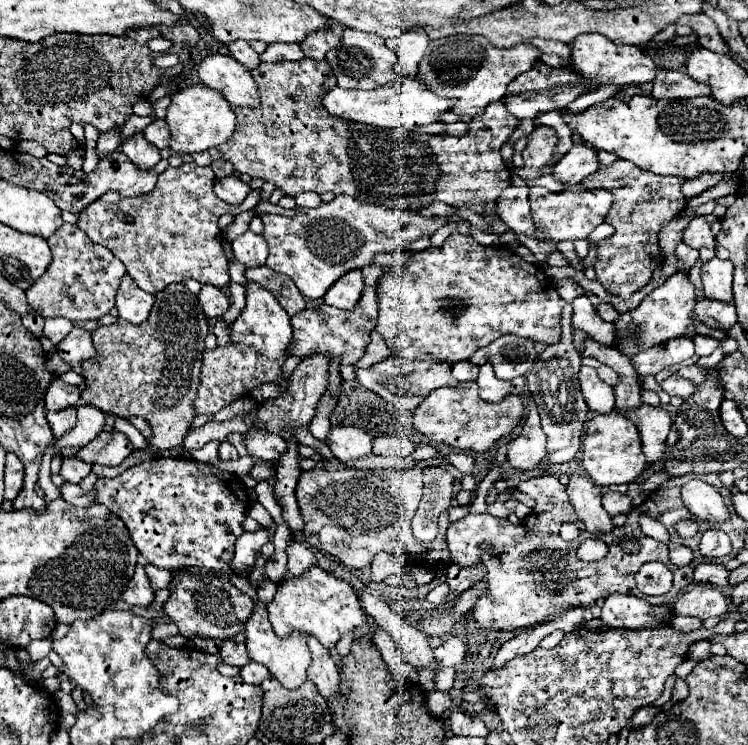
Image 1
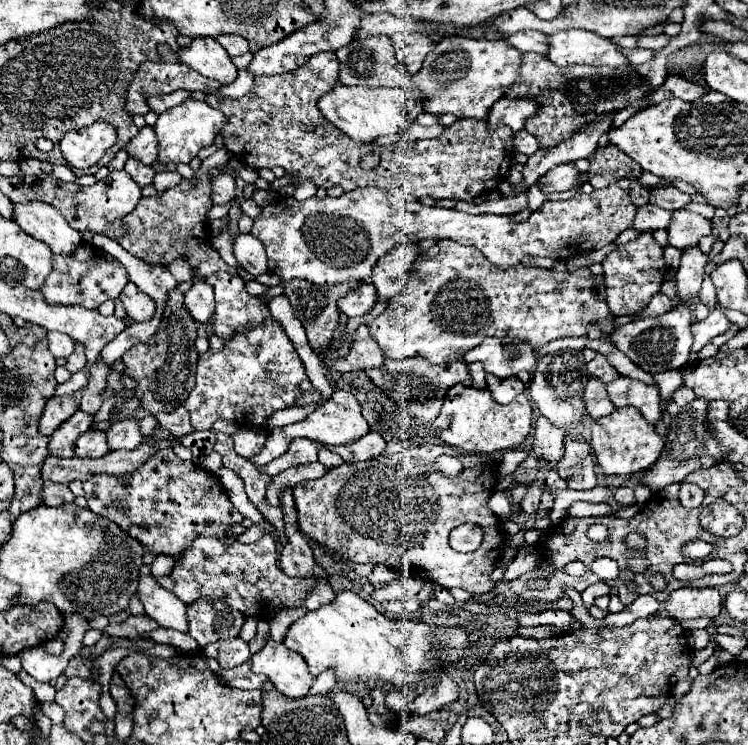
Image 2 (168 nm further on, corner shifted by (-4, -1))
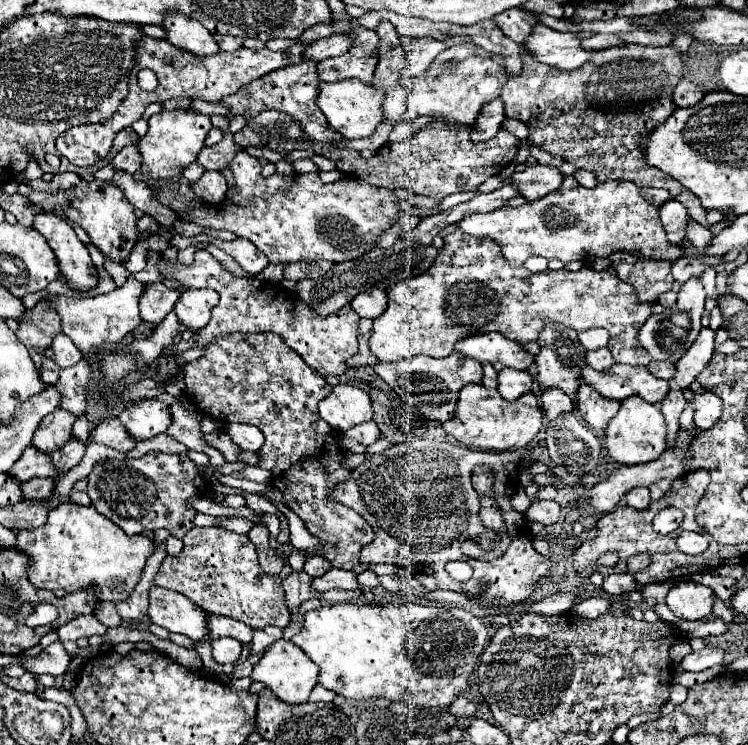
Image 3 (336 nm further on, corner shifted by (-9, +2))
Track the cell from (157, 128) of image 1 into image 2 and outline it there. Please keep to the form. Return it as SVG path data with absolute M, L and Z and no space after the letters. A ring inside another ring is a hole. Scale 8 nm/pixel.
M145 125L137 137L133 137L127 145L127 153L133 157L139 157L139 161L143 161L145 165L151 165L157 161L159 155L159 143L155 139L155 131L153 127Z

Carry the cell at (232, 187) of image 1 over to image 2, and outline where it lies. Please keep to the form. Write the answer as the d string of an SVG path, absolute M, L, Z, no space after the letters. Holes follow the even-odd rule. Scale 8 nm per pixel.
M223 173L223 175L215 177L213 183L211 183L211 191L213 191L213 203L217 203L217 205L229 203L237 195L235 177L229 175L229 173Z

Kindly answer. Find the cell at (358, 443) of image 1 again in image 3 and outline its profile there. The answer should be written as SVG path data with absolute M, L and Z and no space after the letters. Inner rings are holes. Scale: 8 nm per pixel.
M334 386L332 392L318 406L320 416L338 432L350 430L356 424L372 420L370 396L356 386Z

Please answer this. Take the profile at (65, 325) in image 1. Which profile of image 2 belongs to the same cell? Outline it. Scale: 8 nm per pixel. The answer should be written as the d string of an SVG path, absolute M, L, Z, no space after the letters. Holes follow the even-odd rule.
M49 331L47 333L47 341L49 341L49 351L55 355L55 357L69 357L73 353L73 347L75 347L75 341L65 335L65 333L59 333L59 331Z

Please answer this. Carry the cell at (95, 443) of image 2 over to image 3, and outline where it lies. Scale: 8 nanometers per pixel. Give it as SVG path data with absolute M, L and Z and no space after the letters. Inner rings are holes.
M118 418L100 422L98 428L92 432L92 442L102 442L120 452L130 452L136 446L136 440L126 432L126 428L122 428L122 422Z

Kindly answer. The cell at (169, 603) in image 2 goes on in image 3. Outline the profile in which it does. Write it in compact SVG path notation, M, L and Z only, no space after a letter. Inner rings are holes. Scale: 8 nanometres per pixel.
M158 586L150 588L148 616L152 624L158 624L170 632L184 634L192 640L208 638L208 614L172 590Z

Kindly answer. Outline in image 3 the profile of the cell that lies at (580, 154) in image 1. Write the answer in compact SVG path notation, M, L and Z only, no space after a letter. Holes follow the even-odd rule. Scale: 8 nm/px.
M536 164L532 168L526 168L524 172L514 172L510 178L510 186L526 200L538 200L546 196L548 192L556 190L562 184L562 174L554 166L542 166Z

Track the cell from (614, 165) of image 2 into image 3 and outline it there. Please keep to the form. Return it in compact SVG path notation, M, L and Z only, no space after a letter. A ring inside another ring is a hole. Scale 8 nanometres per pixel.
M638 44L612 46L606 50L598 50L594 58L590 58L584 66L570 72L556 70L548 64L538 64L530 54L522 54L522 62L524 62L524 72L516 78L508 78L506 86L502 88L500 100L504 102L504 114L508 118L516 118L530 126L528 140L532 146L538 146L550 152L552 156L560 156L578 168L590 170L598 182L628 180L634 182L638 188L644 186L664 188L670 192L674 200L686 206L688 214L692 214L696 222L710 226L706 222L706 210L688 188L684 188L674 178L646 164L644 148L640 140L658 124L664 124L670 112L674 112L676 108L672 102L672 92L682 78L682 60L680 60L680 52L674 46L658 46L658 48L638 46Z

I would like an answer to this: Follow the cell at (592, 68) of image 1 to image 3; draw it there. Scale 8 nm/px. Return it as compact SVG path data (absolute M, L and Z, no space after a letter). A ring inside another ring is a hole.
M536 24L532 34L522 44L522 50L532 54L536 62L544 62L558 70L580 68L594 54L580 48L580 38L572 32L556 32L544 24Z

